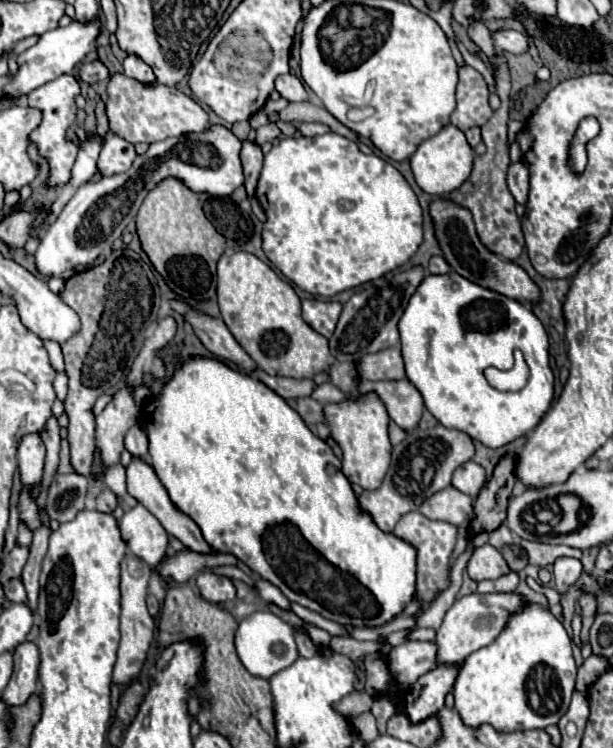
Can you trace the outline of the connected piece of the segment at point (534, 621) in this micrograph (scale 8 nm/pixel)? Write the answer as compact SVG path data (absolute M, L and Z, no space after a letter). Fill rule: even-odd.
M525 602L519 612L513 612L503 628L503 632L485 648L469 654L459 668L453 694L455 694L455 710L461 714L467 726L491 724L499 732L513 730L533 730L547 728L549 724L557 724L559 718L567 712L571 694L575 690L575 674L577 666L571 654L571 638L565 632L563 624L541 604Z

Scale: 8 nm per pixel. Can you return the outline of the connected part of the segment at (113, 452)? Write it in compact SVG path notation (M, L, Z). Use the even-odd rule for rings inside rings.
M127 388L119 390L107 408L97 416L95 444L99 448L99 458L103 464L103 474L107 468L121 462L121 452L125 450L123 438L131 426L139 420L139 412Z

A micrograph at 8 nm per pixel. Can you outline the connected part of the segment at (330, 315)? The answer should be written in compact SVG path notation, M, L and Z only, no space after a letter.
M315 298L303 300L303 318L319 334L333 334L339 316L341 316L339 302L323 302Z

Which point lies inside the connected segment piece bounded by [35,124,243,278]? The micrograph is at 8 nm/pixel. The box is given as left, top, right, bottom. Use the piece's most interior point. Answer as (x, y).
(96, 216)

